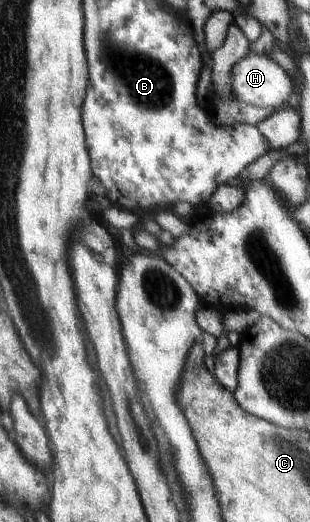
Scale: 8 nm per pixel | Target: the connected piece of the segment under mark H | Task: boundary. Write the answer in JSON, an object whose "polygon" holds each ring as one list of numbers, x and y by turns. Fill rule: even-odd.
{"polygon":[[247,53,233,65,232,71,230,71,232,98,255,107,285,107,294,91,293,77,286,72,275,60,266,55]]}

